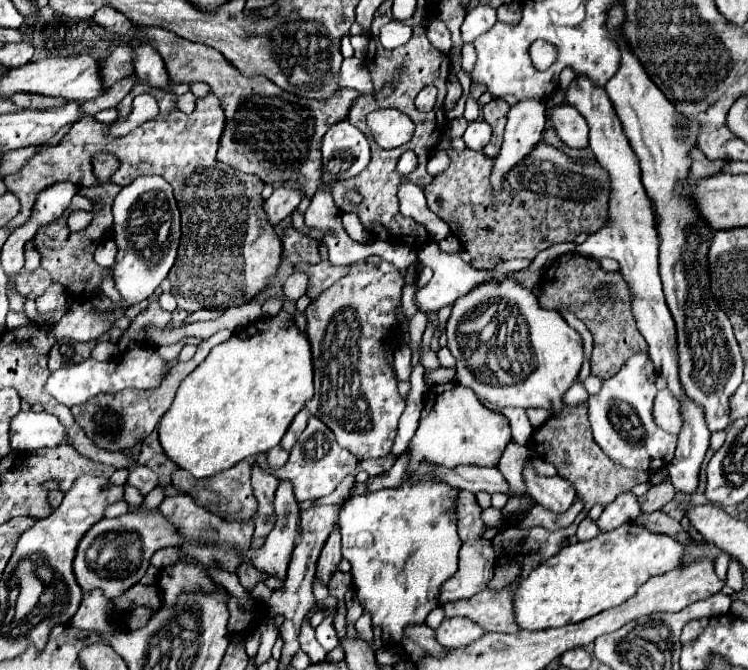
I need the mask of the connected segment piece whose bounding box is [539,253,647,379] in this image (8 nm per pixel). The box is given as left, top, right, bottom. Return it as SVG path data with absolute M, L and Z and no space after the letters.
M569 253L557 257L551 267L545 269L541 277L541 289L543 295L539 297L539 303L543 307L557 309L557 305L561 305L573 311L593 333L591 373L599 379L609 379L615 375L631 353L647 351L647 343L635 327L627 283L619 273L607 273L595 259L583 257L579 253Z

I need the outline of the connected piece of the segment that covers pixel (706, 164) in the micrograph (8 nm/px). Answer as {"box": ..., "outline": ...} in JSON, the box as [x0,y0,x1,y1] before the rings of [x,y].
{"box":[691,149,729,179],"outline":[[[693,149],[693,151],[691,151],[691,157],[693,157],[693,165],[691,165],[691,177],[693,177],[693,179],[713,177],[713,175],[717,175],[717,173],[723,169],[723,165],[729,163],[727,159],[711,161],[711,159],[707,159],[699,149]]]}

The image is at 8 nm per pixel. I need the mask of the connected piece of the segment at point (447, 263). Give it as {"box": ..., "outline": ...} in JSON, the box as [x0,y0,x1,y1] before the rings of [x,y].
{"box":[415,241,489,313],"outline":[[[435,241],[426,244],[418,251],[418,259],[424,266],[433,269],[431,281],[415,293],[415,305],[417,305],[417,309],[423,311],[423,313],[435,313],[435,311],[439,311],[439,309],[445,307],[445,305],[451,305],[451,303],[457,301],[461,295],[467,295],[473,287],[477,287],[479,283],[483,283],[483,281],[489,279],[489,275],[487,275],[485,271],[473,269],[473,267],[471,267],[469,263],[465,263],[459,255],[449,255],[449,253],[439,251],[439,247],[437,247]]]}

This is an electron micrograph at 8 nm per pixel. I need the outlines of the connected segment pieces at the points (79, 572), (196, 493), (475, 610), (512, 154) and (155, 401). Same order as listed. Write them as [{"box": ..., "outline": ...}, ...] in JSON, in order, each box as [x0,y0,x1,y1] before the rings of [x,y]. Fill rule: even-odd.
[{"box":[73,509,185,599],"outline":[[[153,509],[153,511],[137,511],[137,513],[125,513],[121,517],[115,517],[115,519],[101,519],[99,523],[95,523],[87,535],[81,539],[79,547],[77,547],[77,555],[75,555],[75,563],[73,563],[73,569],[75,569],[75,577],[77,577],[77,583],[81,585],[81,589],[87,593],[87,591],[93,591],[93,589],[101,589],[103,595],[107,599],[115,599],[115,597],[121,597],[129,587],[133,587],[135,583],[139,583],[139,579],[145,575],[147,567],[149,567],[149,561],[153,557],[155,551],[159,549],[165,549],[165,547],[175,547],[175,545],[185,545],[185,537],[177,531],[175,525],[171,525],[163,513],[159,509]],[[109,533],[117,533],[117,539],[115,541],[109,541],[97,563],[89,563],[85,553],[87,549],[91,547],[91,543],[99,537],[105,537]]]},{"box":[171,459,257,521],"outline":[[[243,459],[235,467],[221,471],[219,475],[213,475],[209,479],[195,479],[185,469],[177,469],[173,473],[171,485],[181,493],[191,495],[197,505],[209,509],[211,513],[219,515],[225,521],[251,521],[257,513],[257,501],[255,501],[253,489],[251,489],[251,461],[249,459]]]},{"box":[443,583,521,633],"outline":[[[517,583],[511,587],[495,593],[495,591],[481,591],[469,601],[455,601],[443,605],[445,617],[467,617],[481,625],[487,633],[489,631],[507,631],[517,633],[521,631],[515,617],[513,617],[513,593]]]},{"box":[491,99,545,193],"outline":[[[527,99],[511,105],[507,113],[505,137],[499,155],[495,157],[495,169],[491,173],[493,191],[499,193],[507,171],[517,165],[531,149],[541,141],[545,127],[545,101]]]},{"box":[71,331,231,451],"outline":[[[217,331],[215,335],[211,335],[209,339],[205,339],[199,347],[193,359],[185,361],[185,363],[177,363],[171,367],[171,371],[167,373],[167,377],[163,379],[163,383],[153,389],[153,391],[139,391],[139,389],[123,389],[119,393],[107,393],[107,395],[95,395],[91,397],[91,401],[83,403],[83,405],[75,405],[71,407],[71,413],[75,417],[75,421],[79,423],[79,427],[85,431],[85,435],[99,447],[105,451],[127,451],[131,447],[135,447],[137,443],[141,443],[159,423],[159,419],[163,417],[163,413],[171,407],[173,397],[177,387],[181,385],[181,381],[209,355],[209,351],[227,341],[231,337],[231,331]]]}]

